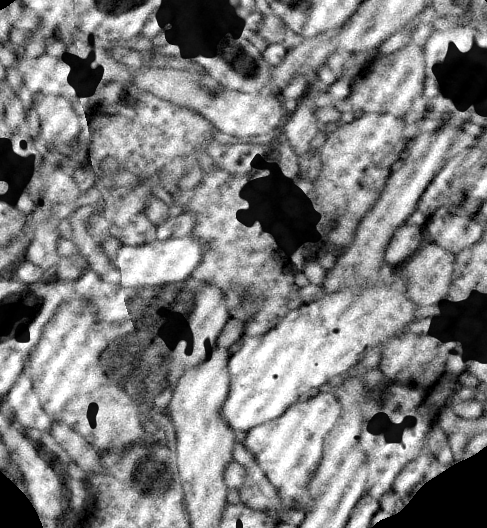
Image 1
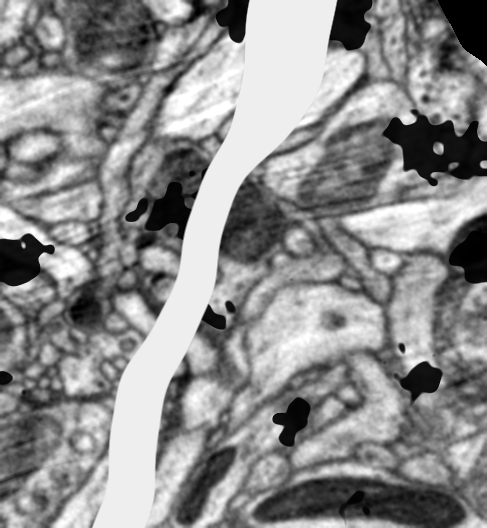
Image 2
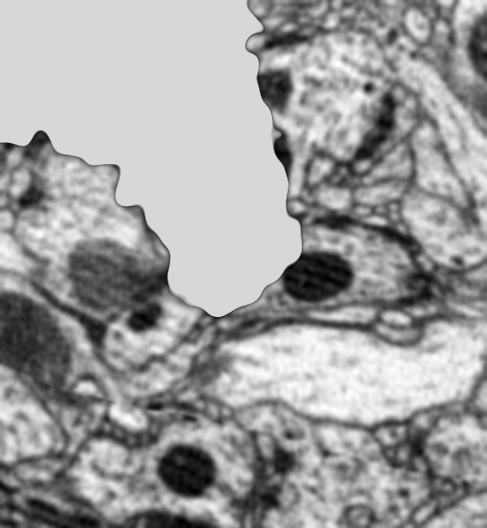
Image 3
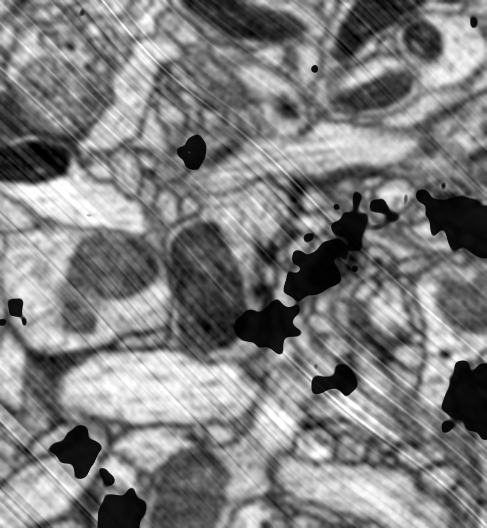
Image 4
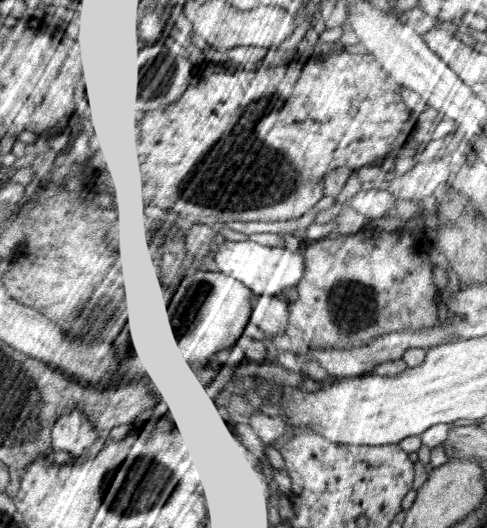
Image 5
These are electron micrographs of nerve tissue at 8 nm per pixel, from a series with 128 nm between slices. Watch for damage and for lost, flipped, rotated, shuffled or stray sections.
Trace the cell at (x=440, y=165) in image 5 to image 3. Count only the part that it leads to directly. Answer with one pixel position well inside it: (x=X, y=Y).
(x=380, y=194)

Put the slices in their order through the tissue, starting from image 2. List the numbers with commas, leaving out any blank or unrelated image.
2, 4, 1, 3, 5

